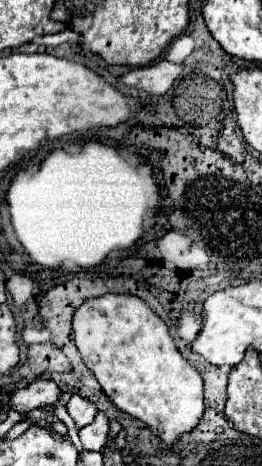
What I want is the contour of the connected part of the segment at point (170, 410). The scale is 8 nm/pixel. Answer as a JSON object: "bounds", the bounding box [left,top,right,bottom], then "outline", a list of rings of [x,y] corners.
{"bounds":[72,295,204,445],"outline":[[[102,295],[84,301],[72,321],[74,343],[106,397],[140,419],[166,445],[190,433],[204,415],[202,377],[176,349],[166,323],[134,295]]]}

